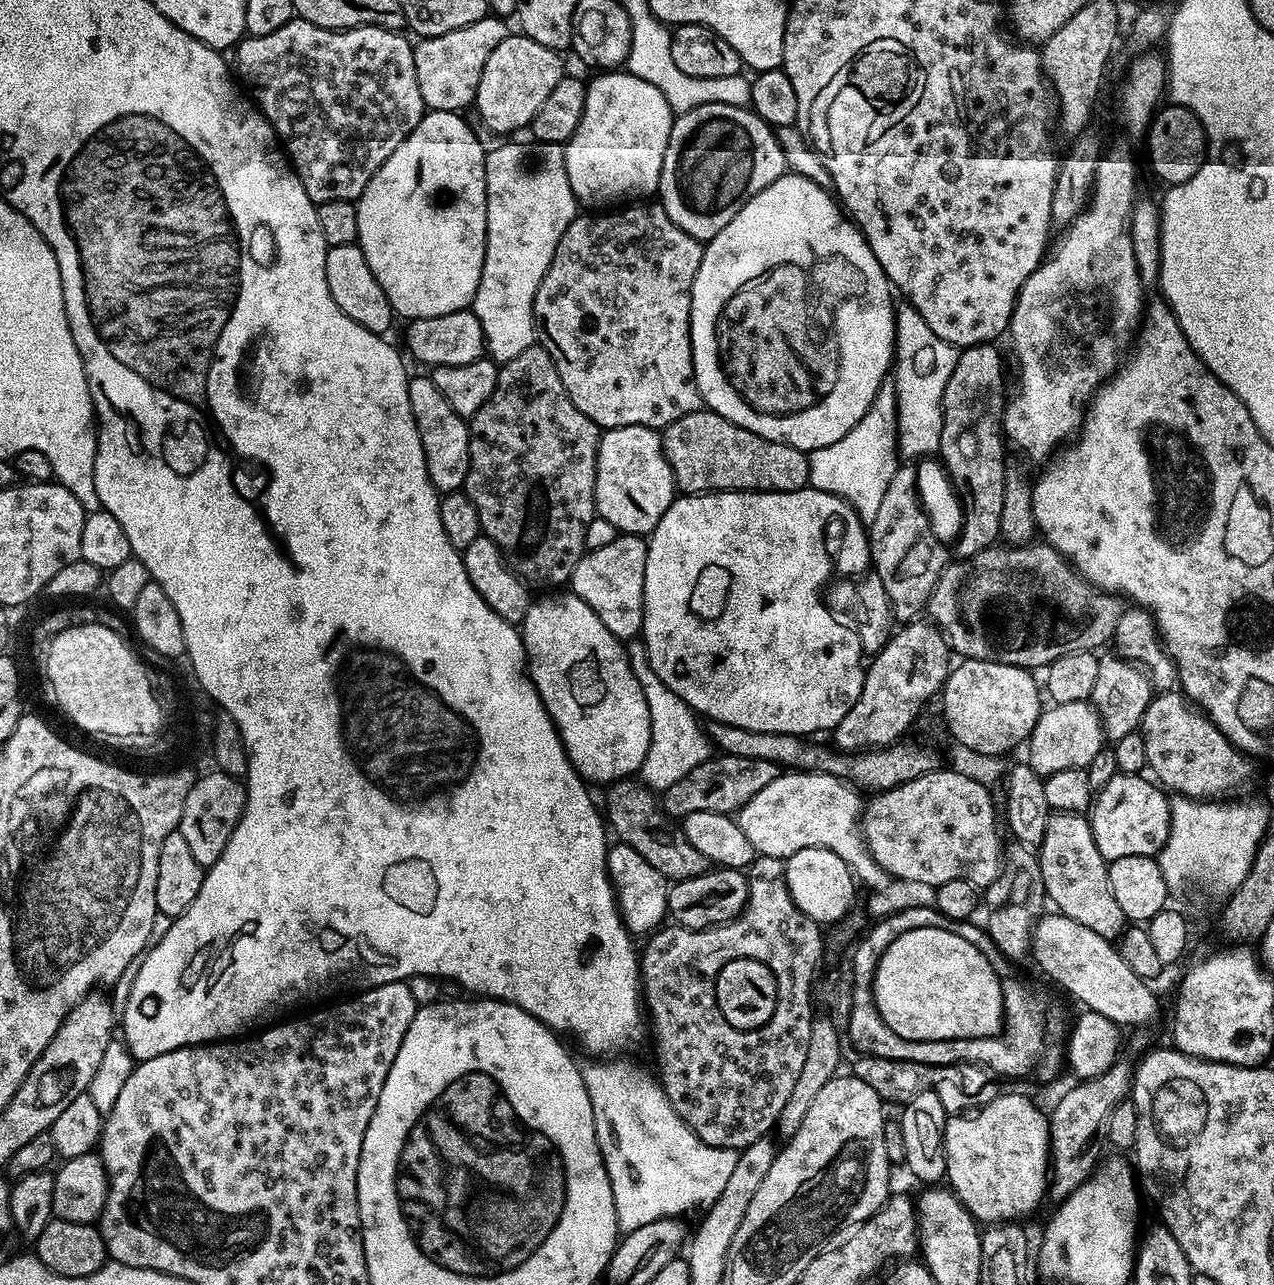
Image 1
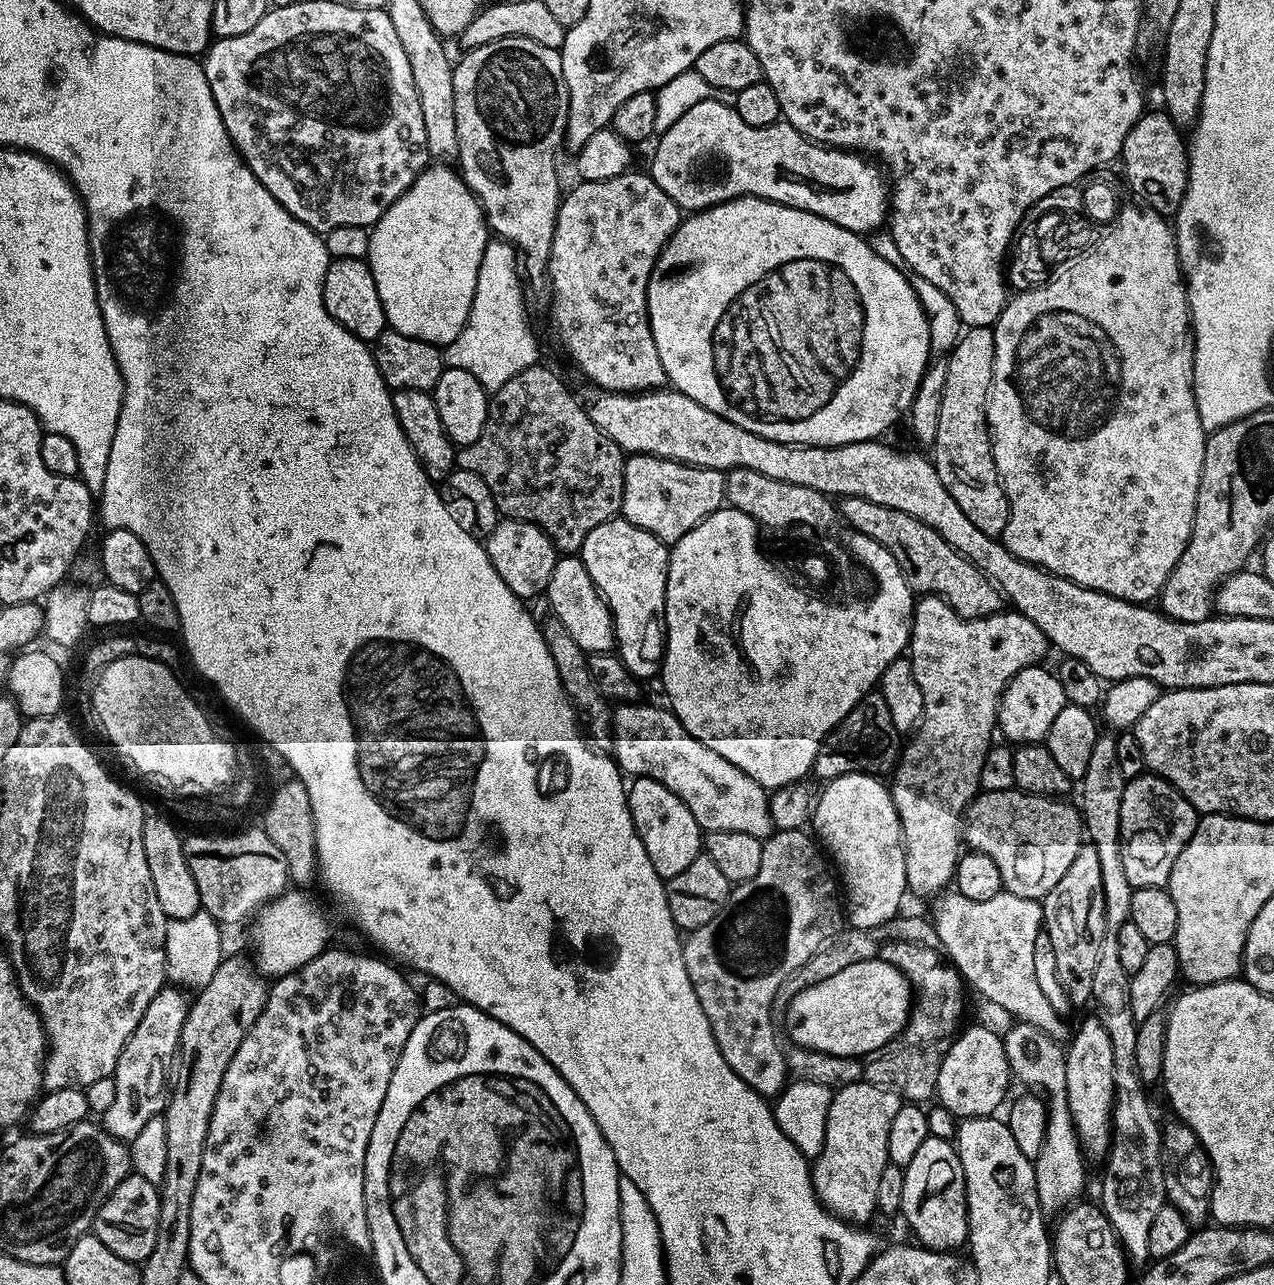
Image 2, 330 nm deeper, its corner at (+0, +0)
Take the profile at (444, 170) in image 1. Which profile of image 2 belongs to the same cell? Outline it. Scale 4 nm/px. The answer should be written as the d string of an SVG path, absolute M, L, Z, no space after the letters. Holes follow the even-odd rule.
M436 162L425 167L403 194L382 214L377 224L370 229L370 246L366 263L374 274L374 286L378 286L378 298L382 298L382 310L387 327L393 328L398 334L406 334L406 338L418 338L422 342L430 342L437 346L446 346L462 334L462 326L466 326L466 318L470 314L470 302L474 302L474 286L478 286L478 266L482 266L482 254L490 239L490 229L484 219L484 207L480 205L476 195L464 183L464 177L455 167L444 162Z

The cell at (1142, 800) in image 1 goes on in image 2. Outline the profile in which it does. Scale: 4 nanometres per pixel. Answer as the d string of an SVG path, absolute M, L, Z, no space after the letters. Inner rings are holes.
M1155 774L1135 776L1127 781L1122 794L1122 822L1120 823L1120 849L1122 850L1122 866L1126 869L1126 878L1130 878L1133 889L1162 888L1167 885L1170 870L1174 870L1174 862L1178 854L1190 842L1196 829L1198 813L1196 807L1176 789L1173 784L1166 782Z

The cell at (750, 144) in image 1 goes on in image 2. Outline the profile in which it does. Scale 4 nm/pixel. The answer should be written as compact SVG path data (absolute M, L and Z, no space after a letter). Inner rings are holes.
M707 100L698 102L698 106L690 106L670 130L659 133L655 144L650 174L654 182L658 182L658 186L662 186L662 190L666 190L677 206L688 214L702 212L739 196L757 196L760 200L772 200L776 204L818 214L851 232L871 234L883 225L880 224L883 220L885 223L890 212L889 181L871 159L842 148L818 144L787 122L777 122L765 128L746 126L732 104Z

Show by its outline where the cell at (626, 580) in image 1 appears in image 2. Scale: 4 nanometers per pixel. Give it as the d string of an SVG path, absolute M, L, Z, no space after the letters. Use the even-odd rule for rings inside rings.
M564 554L557 559L554 574L550 574L546 599L551 615L566 625L566 631L584 652L612 652L615 649L616 631L612 628L612 612L594 586L590 574L586 574L586 566L579 555Z

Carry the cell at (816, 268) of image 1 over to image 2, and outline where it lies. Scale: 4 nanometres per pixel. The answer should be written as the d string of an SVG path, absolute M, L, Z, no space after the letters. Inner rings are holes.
M739 196L736 200L727 200L702 212L685 215L676 227L676 233L668 239L667 246L660 251L649 287L660 292L651 293L648 297L648 321L657 343L661 344L662 370L666 370L668 375L667 383L694 398L694 402L706 406L706 410L714 410L714 414L742 426L742 430L750 430L774 442L817 444L829 448L883 437L883 432L899 416L901 419L907 413L930 363L930 326L908 276L886 262L886 258L878 258L871 243L861 233L846 230L818 214L776 204L772 200Z

